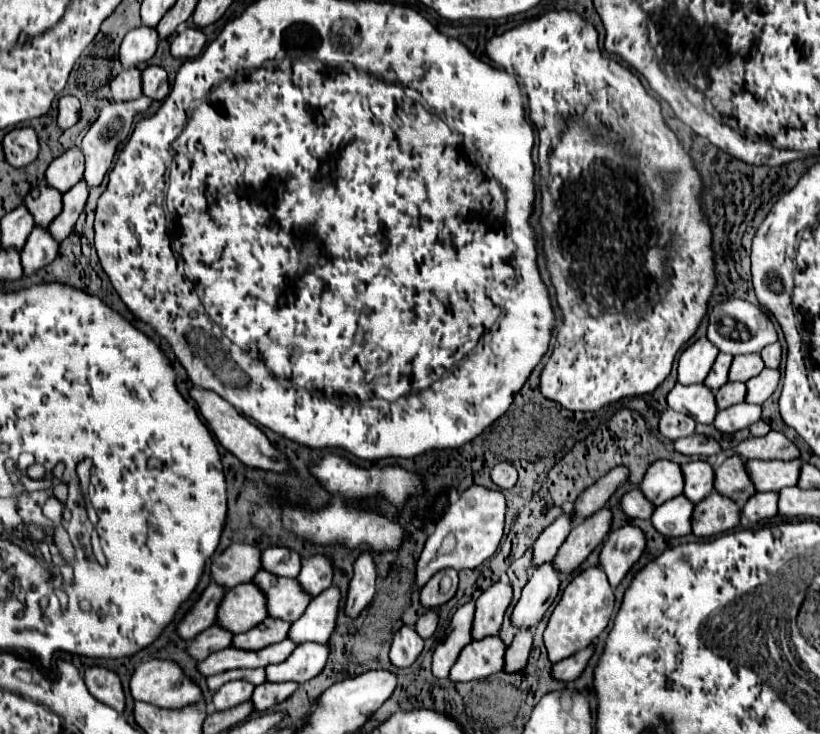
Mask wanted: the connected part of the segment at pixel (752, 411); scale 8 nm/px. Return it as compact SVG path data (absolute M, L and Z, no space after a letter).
M743 401L743 403L737 403L733 407L719 411L713 425L723 433L735 433L739 429L751 427L759 419L761 419L761 407Z

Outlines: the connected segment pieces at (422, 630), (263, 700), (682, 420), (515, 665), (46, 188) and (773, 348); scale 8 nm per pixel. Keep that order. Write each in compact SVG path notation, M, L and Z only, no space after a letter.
M431 609L431 611L427 611L427 613L423 613L423 615L419 617L419 621L415 623L415 629L417 629L417 633L419 633L423 639L427 639L427 637L431 637L431 635L435 633L437 623L439 623L439 615L437 615L435 609Z
M281 681L281 683L263 683L263 685L257 685L255 687L255 693L253 693L253 705L255 705L255 711L263 713L267 709L271 709L273 705L285 701L289 695L295 693L295 689L299 687L299 683L293 683L293 681Z
M667 409L661 415L659 431L661 431L663 437L675 441L675 439L687 437L687 435L693 435L695 433L695 421L685 413L677 413L673 409Z
M521 629L513 643L507 647L505 653L505 669L507 671L519 671L527 665L527 657L533 647L533 631L531 629Z
M41 183L29 191L29 195L25 197L25 205L35 217L35 223L41 227L47 227L61 213L61 207L63 207L61 197L63 197L61 191L57 191L47 183Z
M777 341L777 343L771 343L771 345L767 345L763 351L761 351L761 357L763 357L763 361L765 361L765 367L779 367L779 363L781 363L781 343Z

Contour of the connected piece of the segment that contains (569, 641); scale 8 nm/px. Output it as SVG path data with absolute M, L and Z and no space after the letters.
M589 567L589 569L581 571L565 587L565 591L563 591L563 595L561 595L561 599L549 619L549 625L543 633L549 659L553 663L557 663L557 661L585 649L585 645L593 643L609 625L609 619L613 615L613 607L615 607L615 593L609 585L605 571L601 567Z

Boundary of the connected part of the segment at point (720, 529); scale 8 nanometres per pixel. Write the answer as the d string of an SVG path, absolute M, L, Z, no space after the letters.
M713 491L693 511L693 533L697 537L713 537L735 529L741 523L741 507L729 497Z

